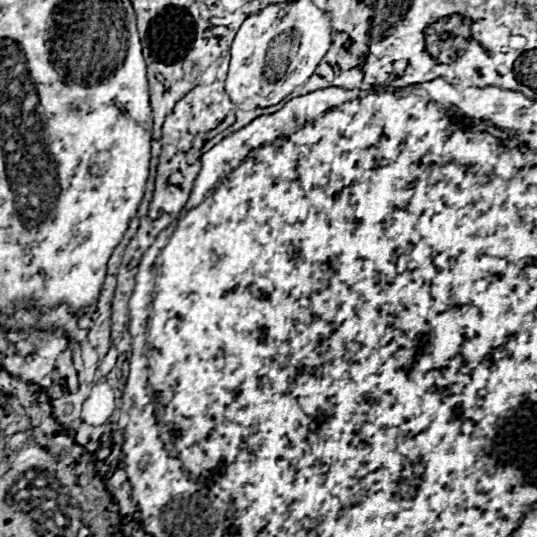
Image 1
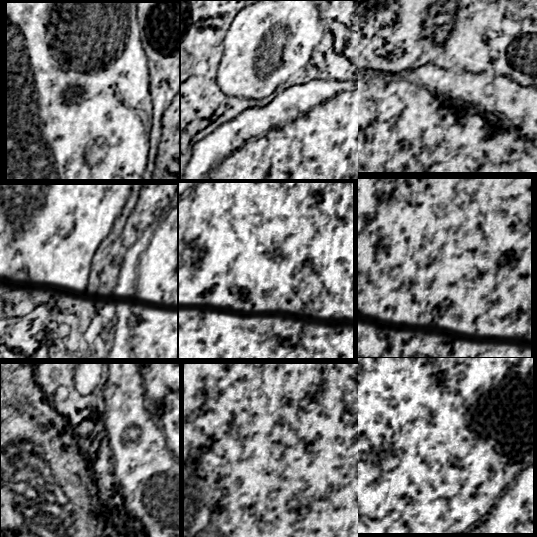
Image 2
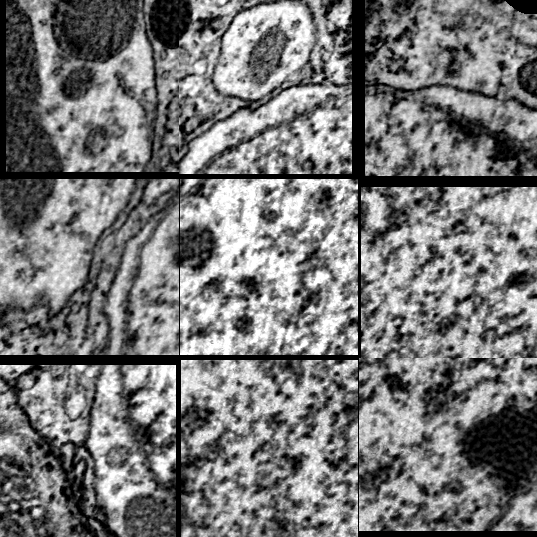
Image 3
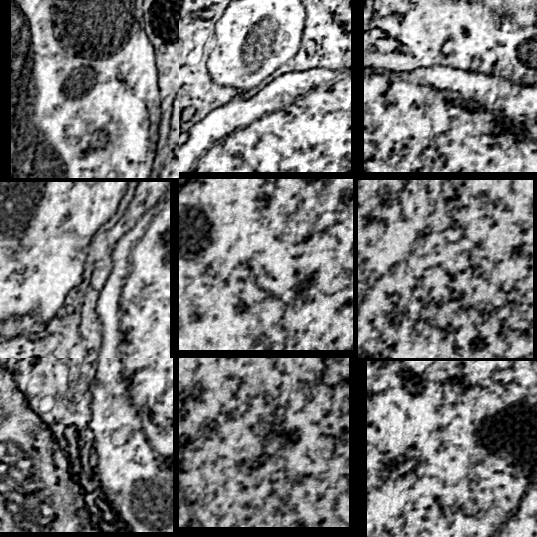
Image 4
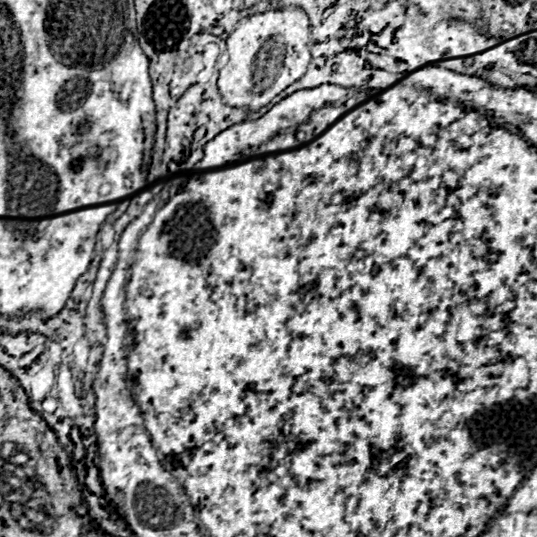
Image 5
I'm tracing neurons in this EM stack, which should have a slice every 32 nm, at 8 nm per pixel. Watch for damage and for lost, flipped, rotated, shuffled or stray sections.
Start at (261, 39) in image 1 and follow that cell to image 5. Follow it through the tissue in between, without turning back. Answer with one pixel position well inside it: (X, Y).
(269, 51)

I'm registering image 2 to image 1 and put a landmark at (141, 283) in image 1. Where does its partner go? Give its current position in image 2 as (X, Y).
(124, 281)

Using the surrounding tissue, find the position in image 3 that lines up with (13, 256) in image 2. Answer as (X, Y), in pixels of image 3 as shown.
(15, 238)

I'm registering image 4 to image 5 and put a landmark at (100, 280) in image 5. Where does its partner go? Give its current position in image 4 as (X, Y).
(93, 290)

